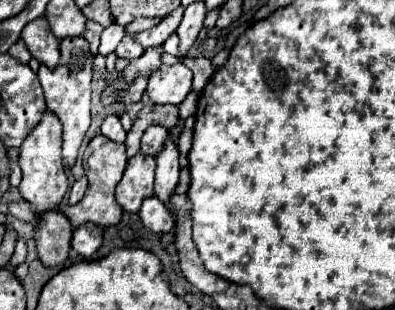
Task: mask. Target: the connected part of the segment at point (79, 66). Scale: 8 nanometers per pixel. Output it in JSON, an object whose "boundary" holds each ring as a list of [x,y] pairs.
{"boundary":[[[66,37],[60,43],[60,53],[62,53],[60,63],[54,69],[40,65],[38,79],[46,95],[48,111],[52,111],[64,125],[62,161],[64,165],[70,167],[76,161],[80,143],[90,127],[90,79],[92,79],[92,63],[96,55],[90,51],[90,43],[84,37]]]}

